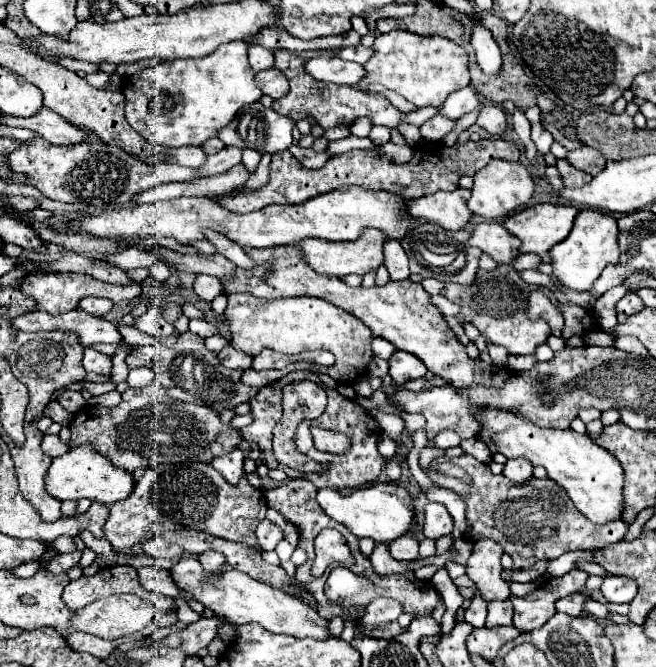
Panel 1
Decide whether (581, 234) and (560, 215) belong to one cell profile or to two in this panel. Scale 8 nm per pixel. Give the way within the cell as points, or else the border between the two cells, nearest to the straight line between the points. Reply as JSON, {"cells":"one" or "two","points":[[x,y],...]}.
{"cells":"two","points":[[550,262],[550,249],[553,249],[554,245],[557,245],[560,241],[565,241],[566,237],[569,237],[576,215],[580,209]]}

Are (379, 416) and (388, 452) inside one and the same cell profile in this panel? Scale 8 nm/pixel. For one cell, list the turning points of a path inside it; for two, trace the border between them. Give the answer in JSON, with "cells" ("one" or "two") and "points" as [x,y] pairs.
{"cells":"two","points":[[382,434],[388,435],[388,437],[390,437],[397,444],[397,451],[399,452]]}

